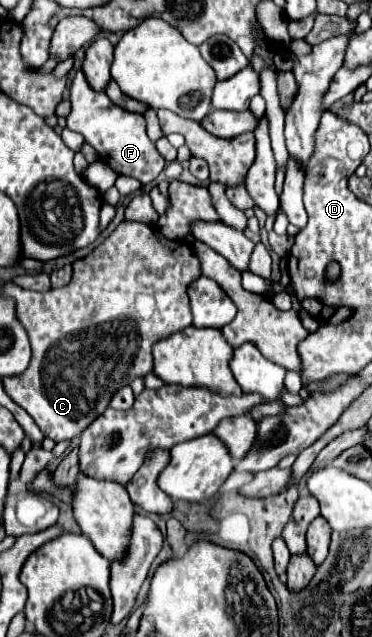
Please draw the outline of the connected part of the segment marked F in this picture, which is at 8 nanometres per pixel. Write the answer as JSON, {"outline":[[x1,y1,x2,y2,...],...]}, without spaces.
{"outline":[[82,69,74,73,74,79,70,83,70,101,72,111,66,117,66,127,80,133,86,143,96,149,102,161,112,165,120,175,130,175,140,183,150,183,162,173,166,161,146,135,144,117,140,113,130,113,120,105,114,105,104,91,94,91,86,81]]}

